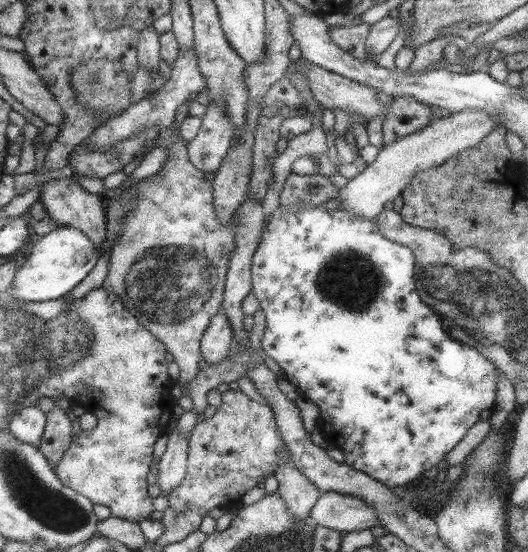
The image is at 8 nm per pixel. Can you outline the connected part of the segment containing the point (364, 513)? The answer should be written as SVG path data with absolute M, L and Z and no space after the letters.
M326 492L310 513L311 522L338 532L370 529L379 524L380 514L364 499Z

